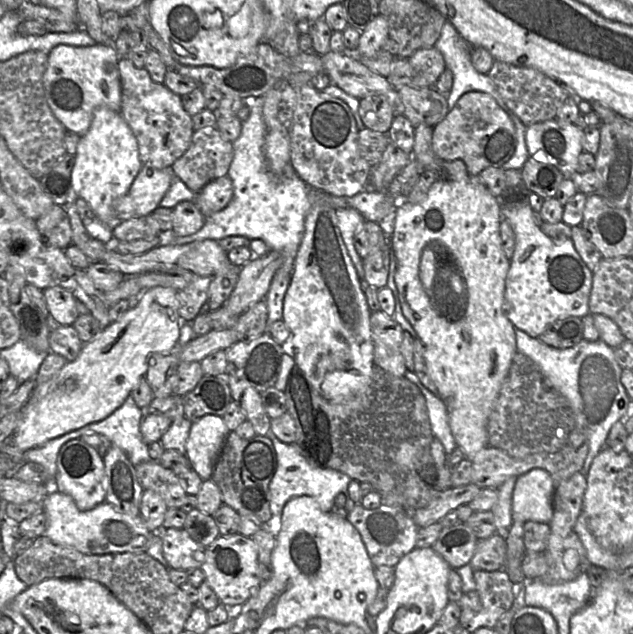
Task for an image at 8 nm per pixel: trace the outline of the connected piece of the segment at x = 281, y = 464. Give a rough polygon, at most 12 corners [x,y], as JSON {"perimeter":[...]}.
{"perimeter":[[271,431],[277,468],[269,485],[276,537],[283,508],[303,495],[331,512],[352,478],[311,464]]}

